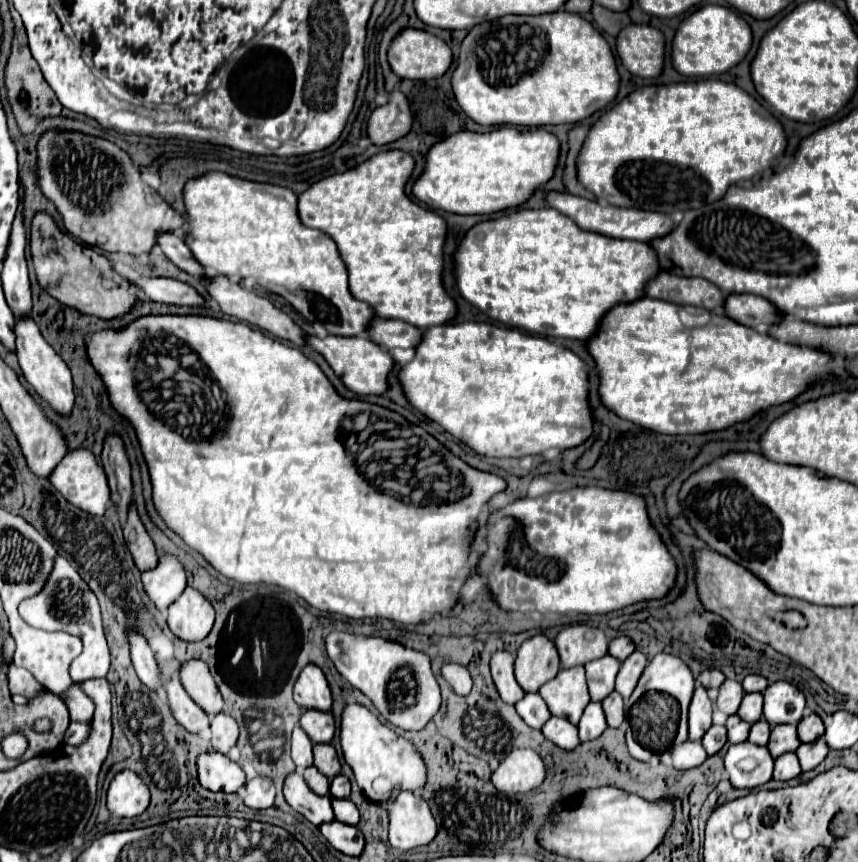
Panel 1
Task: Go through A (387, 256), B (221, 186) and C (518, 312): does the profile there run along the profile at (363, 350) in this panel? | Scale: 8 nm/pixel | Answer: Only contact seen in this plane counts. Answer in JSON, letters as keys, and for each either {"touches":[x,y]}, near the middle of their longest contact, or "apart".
{"A":"apart","B":{"touches":[346,336]},"C":"apart"}

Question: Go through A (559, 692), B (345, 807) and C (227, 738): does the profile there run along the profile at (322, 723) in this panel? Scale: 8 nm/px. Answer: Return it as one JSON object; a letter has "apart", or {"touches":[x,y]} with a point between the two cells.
{"A":"apart","B":"apart","C":"apart"}

